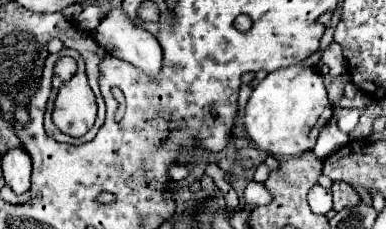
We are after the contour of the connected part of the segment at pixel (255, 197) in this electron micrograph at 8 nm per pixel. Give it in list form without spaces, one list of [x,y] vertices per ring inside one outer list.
[[[251,181],[247,187],[245,187],[245,193],[243,193],[243,199],[247,205],[267,205],[271,201],[271,195],[269,191],[257,183],[257,181]]]

